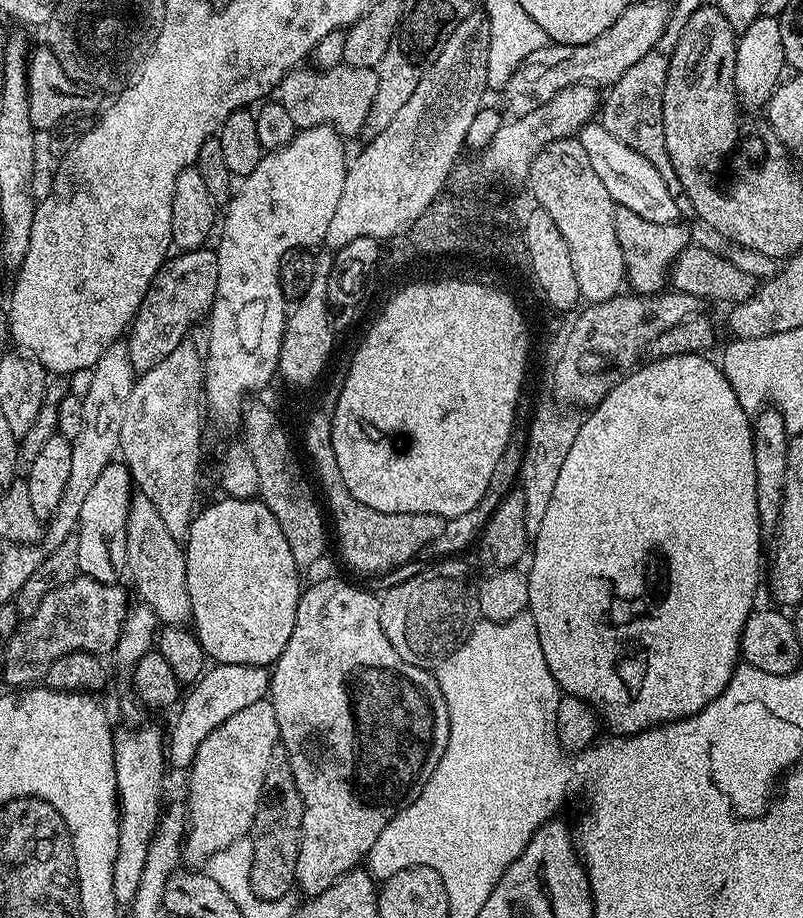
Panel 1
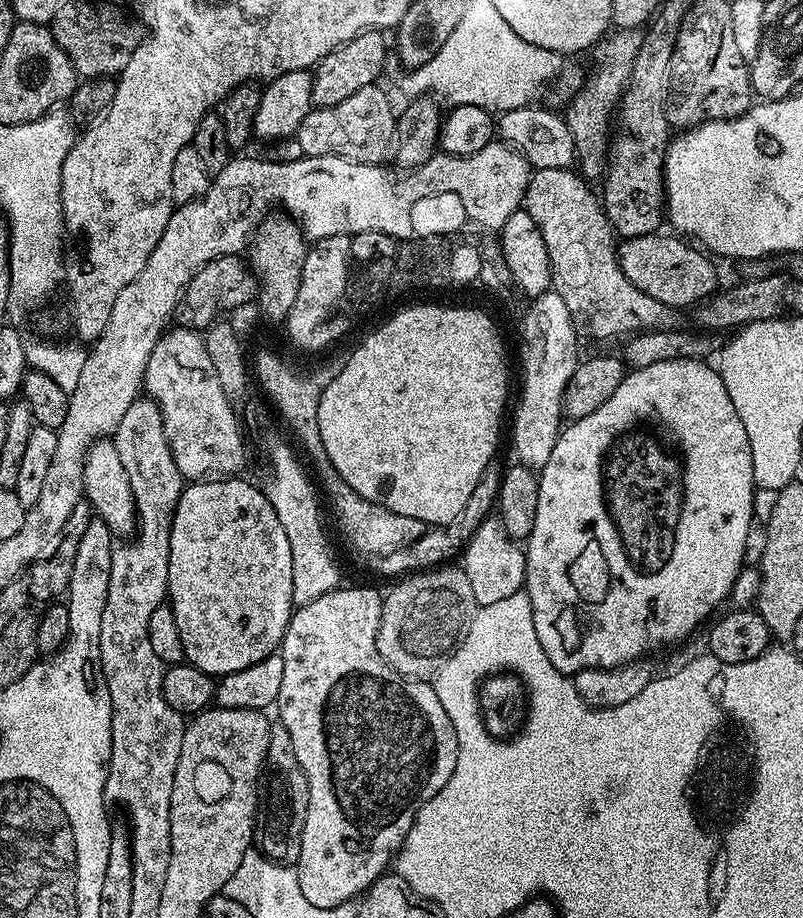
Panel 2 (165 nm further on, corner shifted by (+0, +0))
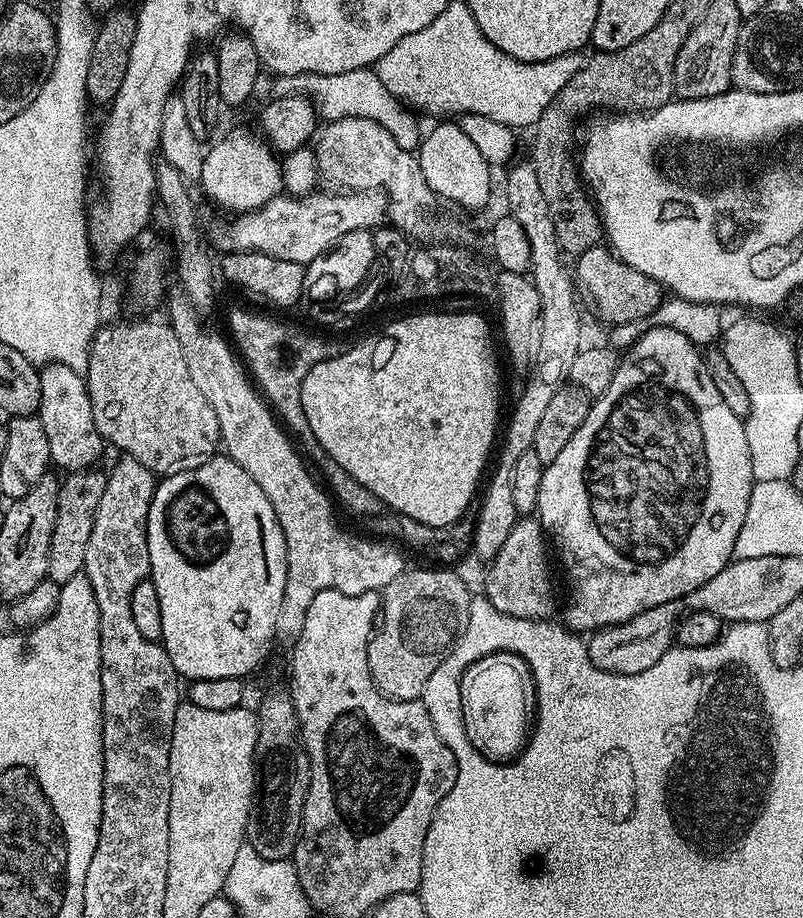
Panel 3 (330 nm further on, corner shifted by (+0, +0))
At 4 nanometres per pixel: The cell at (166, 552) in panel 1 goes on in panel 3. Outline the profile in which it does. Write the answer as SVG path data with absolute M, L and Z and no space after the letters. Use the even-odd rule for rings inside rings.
M46 364L39 369L40 406L38 415L42 430L46 430L46 442L50 442L52 464L63 470L83 470L93 467L96 459L106 449L106 441L94 426L94 410L90 410L90 398L85 377L70 370L70 366Z

